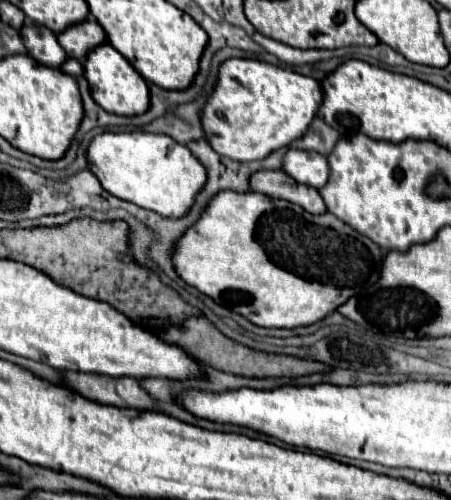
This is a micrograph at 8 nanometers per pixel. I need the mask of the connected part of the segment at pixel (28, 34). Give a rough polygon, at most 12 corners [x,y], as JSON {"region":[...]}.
{"region":[[26,21],[20,37],[28,55],[60,67],[66,53],[48,27]]}

